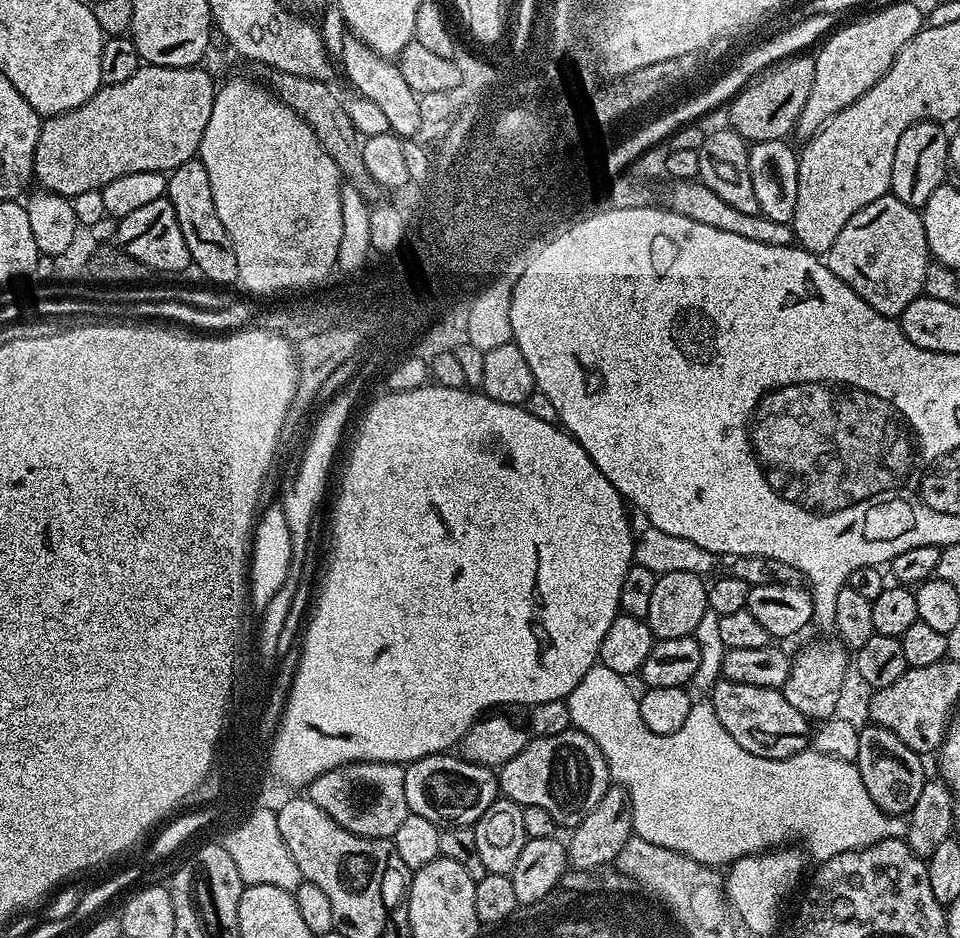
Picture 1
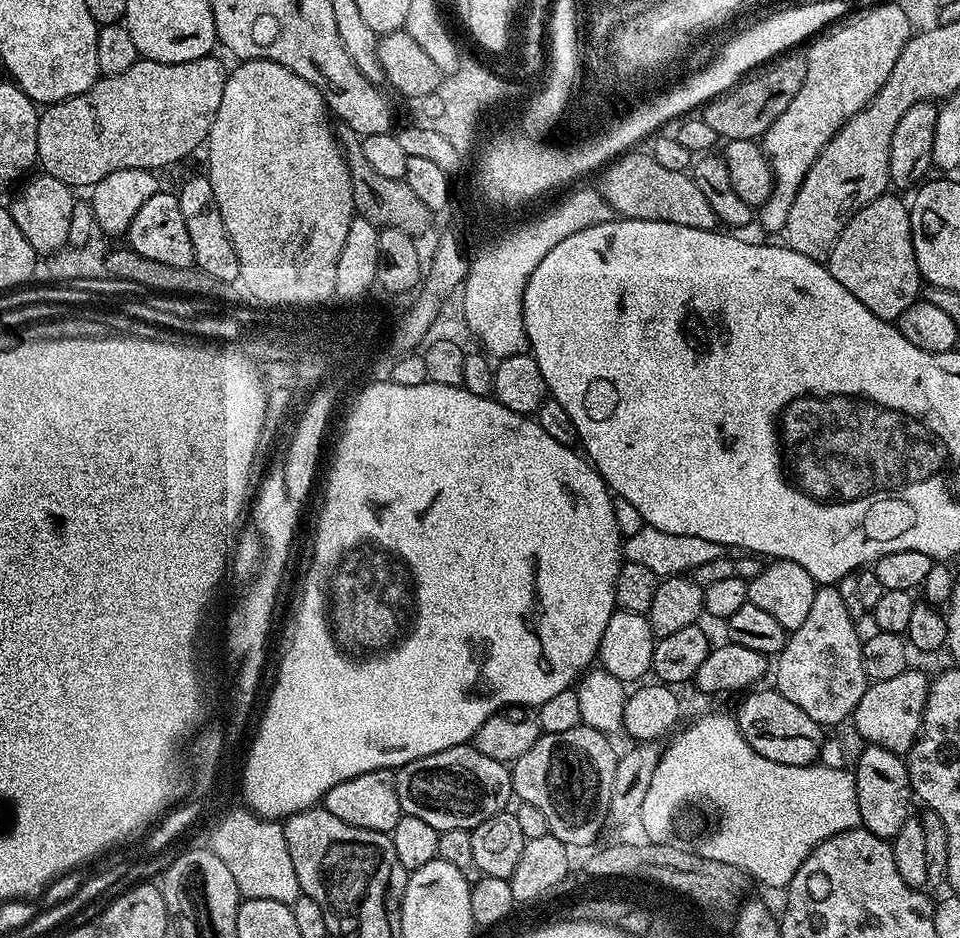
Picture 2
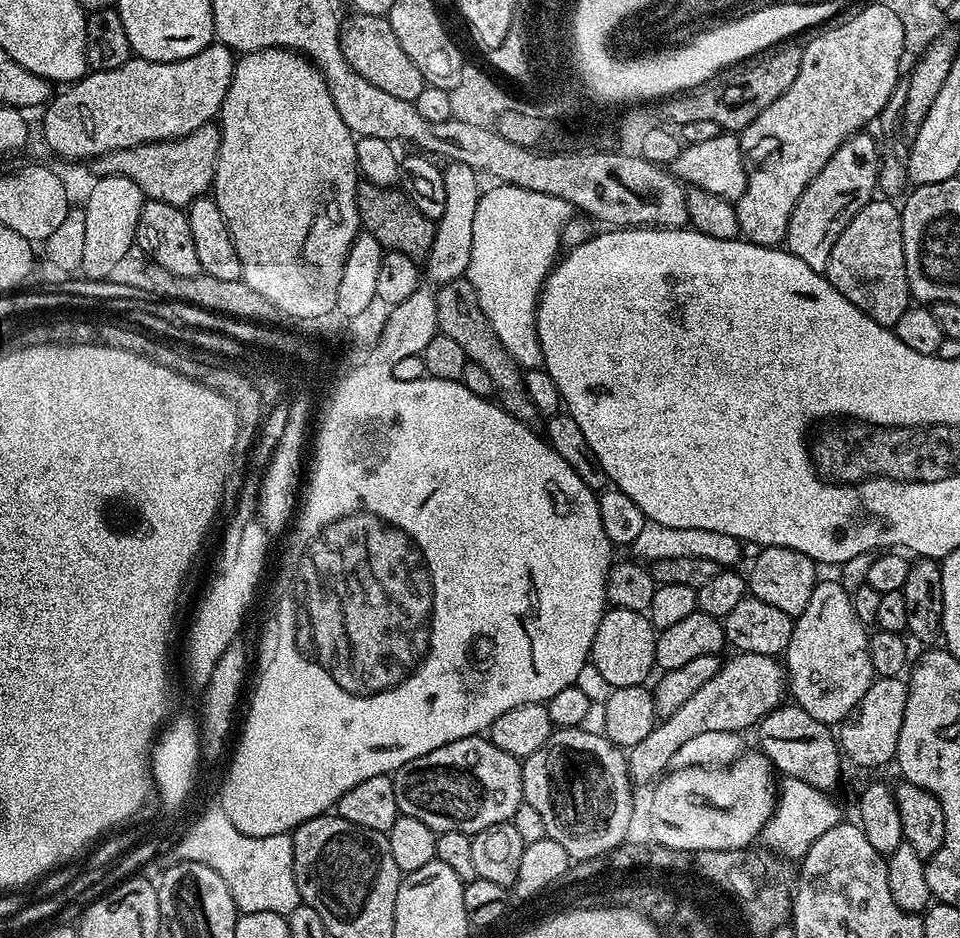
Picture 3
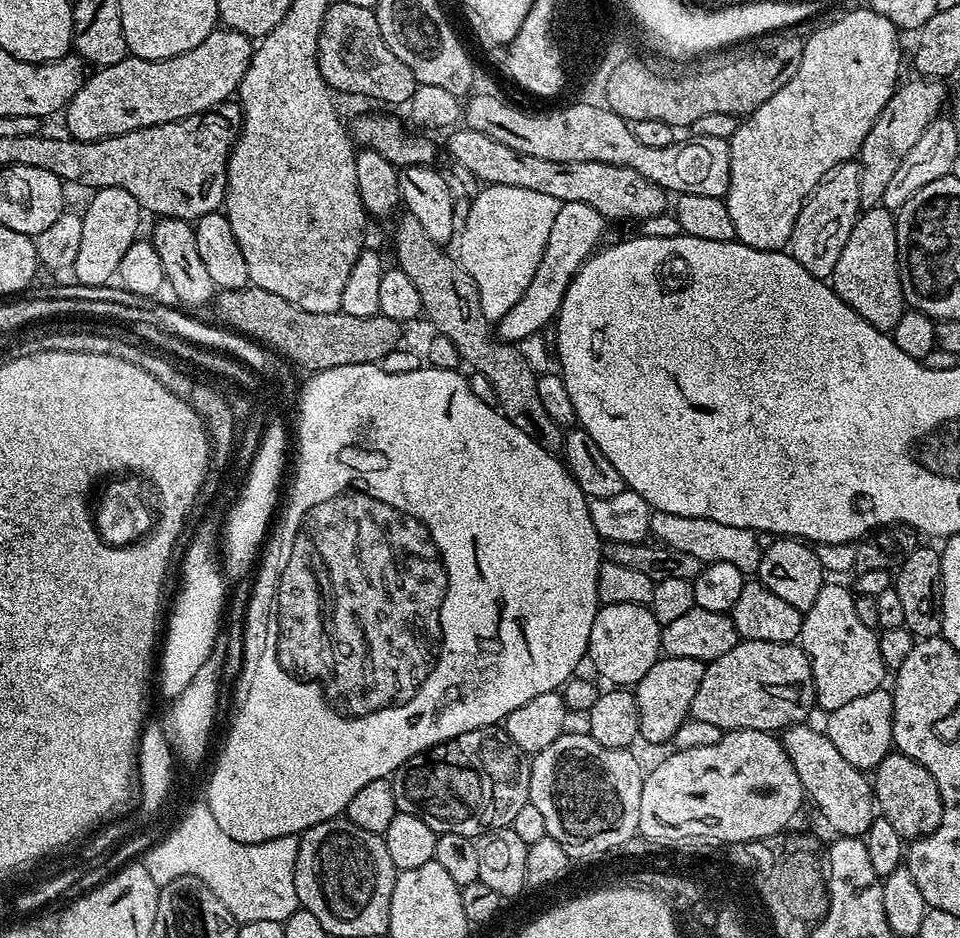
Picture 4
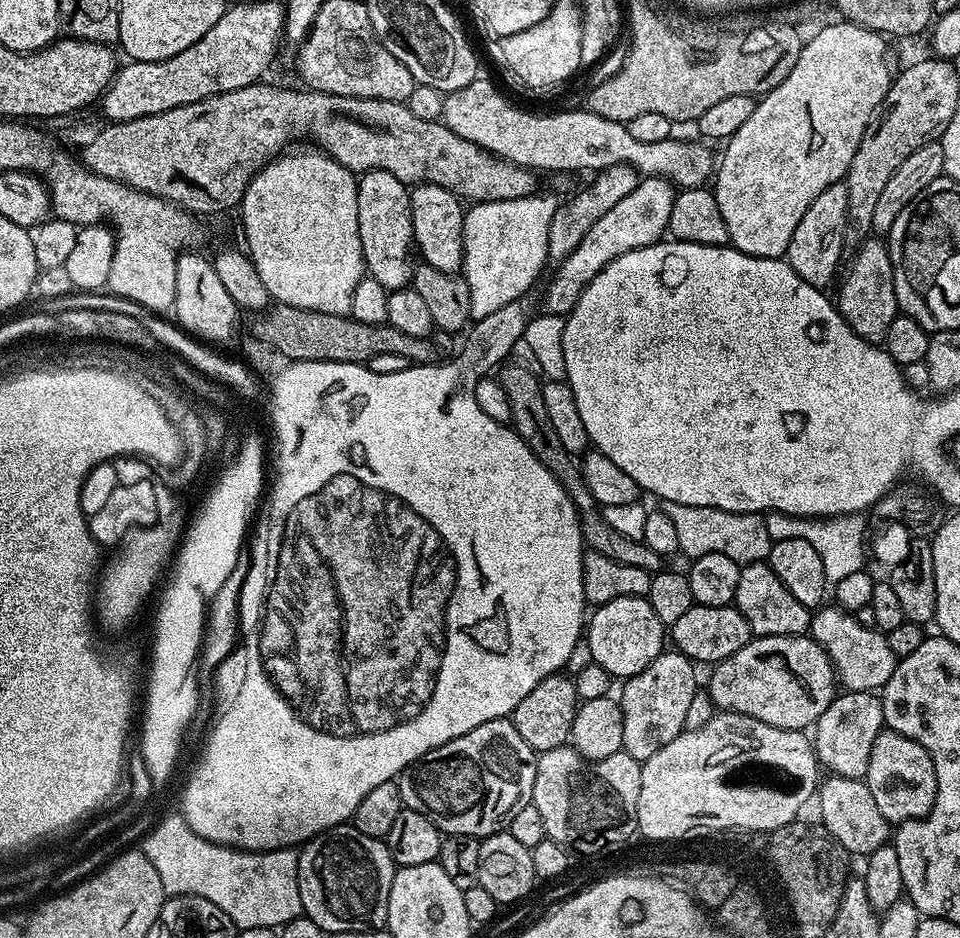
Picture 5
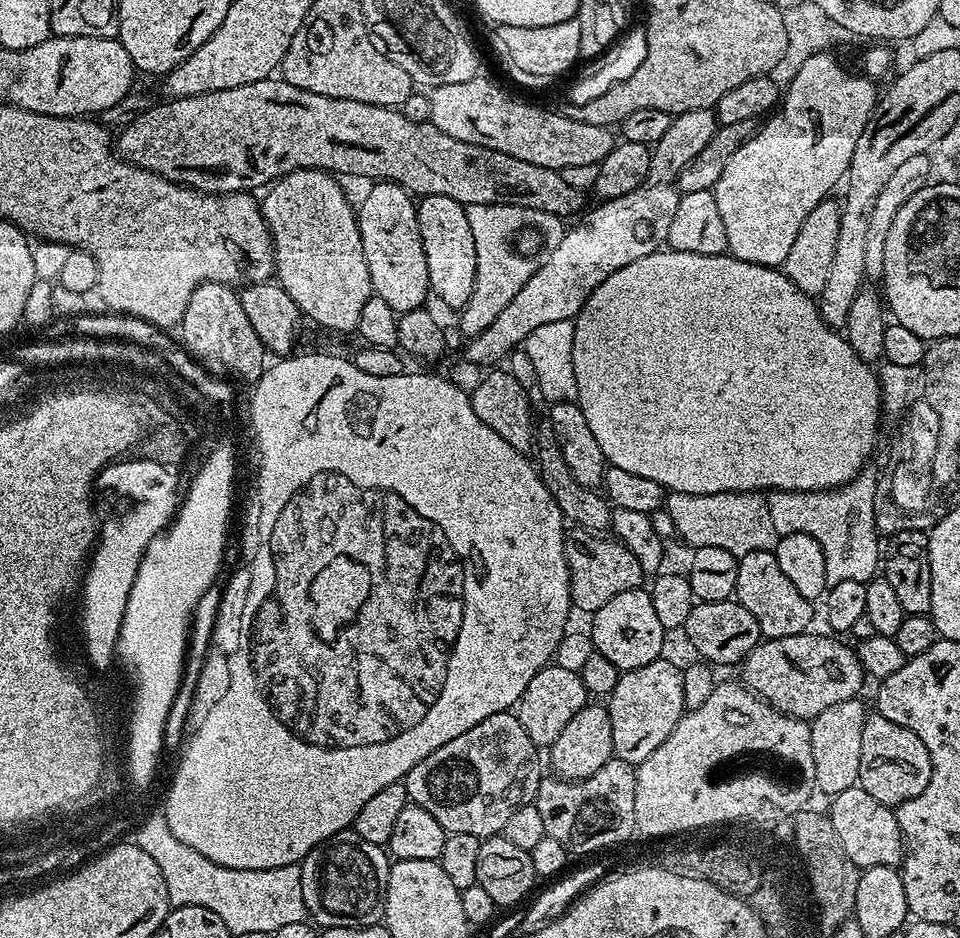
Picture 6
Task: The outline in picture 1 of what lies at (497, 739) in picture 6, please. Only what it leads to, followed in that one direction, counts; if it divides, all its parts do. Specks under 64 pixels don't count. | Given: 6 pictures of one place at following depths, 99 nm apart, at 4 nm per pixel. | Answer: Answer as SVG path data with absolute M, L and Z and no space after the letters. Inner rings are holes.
M437 754L413 760L405 767L404 777L409 813L430 818L430 822L441 826L475 824L498 799L500 790L500 781L493 769L465 760L459 754Z

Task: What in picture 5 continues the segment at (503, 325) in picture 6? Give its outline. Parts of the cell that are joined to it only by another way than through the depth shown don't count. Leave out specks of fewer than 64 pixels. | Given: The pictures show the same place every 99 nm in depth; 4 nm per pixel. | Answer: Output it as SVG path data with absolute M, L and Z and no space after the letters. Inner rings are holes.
M646 176L637 188L622 198L622 202L618 202L618 206L610 206L610 210L606 210L606 214L602 214L602 218L590 226L576 249L555 265L556 273L544 292L543 311L567 317L588 283L610 262L622 258L622 254L630 254L630 250L661 243L668 232L670 210L676 201L676 194L677 189L663 176Z

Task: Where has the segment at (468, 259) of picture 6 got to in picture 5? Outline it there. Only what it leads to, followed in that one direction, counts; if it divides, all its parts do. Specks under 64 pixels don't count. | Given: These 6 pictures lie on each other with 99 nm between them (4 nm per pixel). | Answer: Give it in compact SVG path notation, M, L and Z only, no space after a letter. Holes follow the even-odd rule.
M418 184L410 192L410 214L412 215L412 239L422 255L423 263L434 266L434 270L459 273L464 267L464 214L466 208L460 197L450 190L433 184Z

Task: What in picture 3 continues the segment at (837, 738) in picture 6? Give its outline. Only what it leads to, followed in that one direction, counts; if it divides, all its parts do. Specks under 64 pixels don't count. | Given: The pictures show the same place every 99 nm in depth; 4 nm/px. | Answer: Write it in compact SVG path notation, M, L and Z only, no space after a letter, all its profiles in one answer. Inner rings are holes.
M881 676L873 680L870 690L862 694L862 702L845 718L838 728L838 743L843 755L860 768L880 768L896 759L898 734L906 714L908 685L900 676Z

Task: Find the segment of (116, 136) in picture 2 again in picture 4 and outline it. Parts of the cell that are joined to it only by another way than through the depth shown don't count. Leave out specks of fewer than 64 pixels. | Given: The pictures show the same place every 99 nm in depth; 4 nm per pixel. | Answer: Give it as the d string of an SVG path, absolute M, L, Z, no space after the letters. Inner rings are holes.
M220 26L205 40L198 42L194 50L186 50L186 54L178 54L169 60L143 60L129 54L122 62L114 62L105 68L97 67L93 71L96 73L85 79L78 94L74 94L62 113L64 124L68 127L67 135L74 140L101 140L107 136L126 134L130 130L142 130L146 126L178 122L231 101L250 66L253 47L253 41L246 34Z

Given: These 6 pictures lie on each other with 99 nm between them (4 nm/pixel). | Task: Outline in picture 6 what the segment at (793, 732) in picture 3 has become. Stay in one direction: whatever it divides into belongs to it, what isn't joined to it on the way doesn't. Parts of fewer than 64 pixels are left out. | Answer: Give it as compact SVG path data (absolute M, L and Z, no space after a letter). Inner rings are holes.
M859 786L850 790L842 790L831 797L830 817L834 830L841 838L842 847L861 870L874 866L890 866L896 868L903 861L906 851L906 841L900 833L896 821L896 813L889 805L878 802L878 798L870 798L866 790Z

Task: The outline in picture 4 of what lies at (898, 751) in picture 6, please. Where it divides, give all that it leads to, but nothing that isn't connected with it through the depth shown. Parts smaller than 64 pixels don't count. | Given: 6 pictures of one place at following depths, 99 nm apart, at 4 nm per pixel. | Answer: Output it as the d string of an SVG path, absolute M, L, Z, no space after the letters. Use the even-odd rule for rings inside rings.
M895 750L889 752L886 758L874 770L871 777L874 804L879 815L906 842L916 840L920 836L929 836L942 822L942 798L930 770L914 758Z

